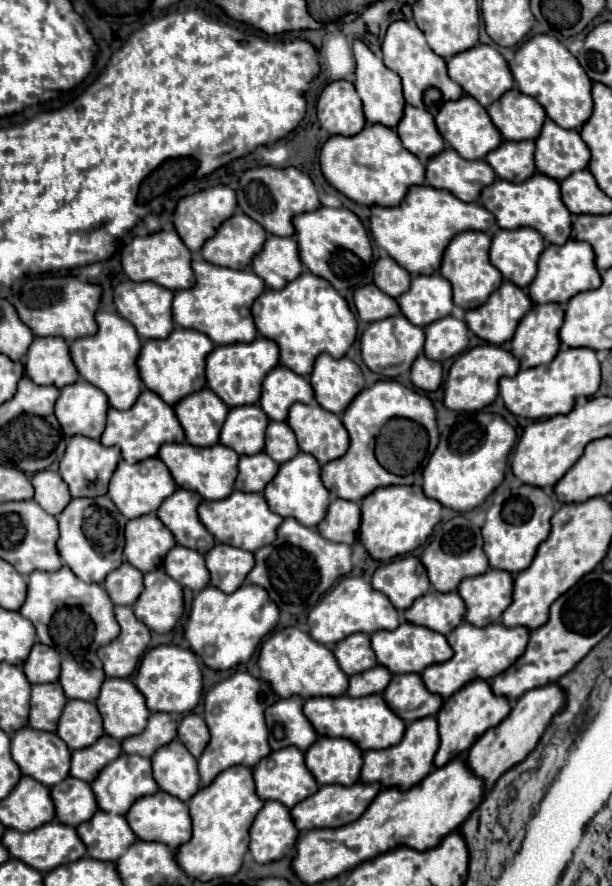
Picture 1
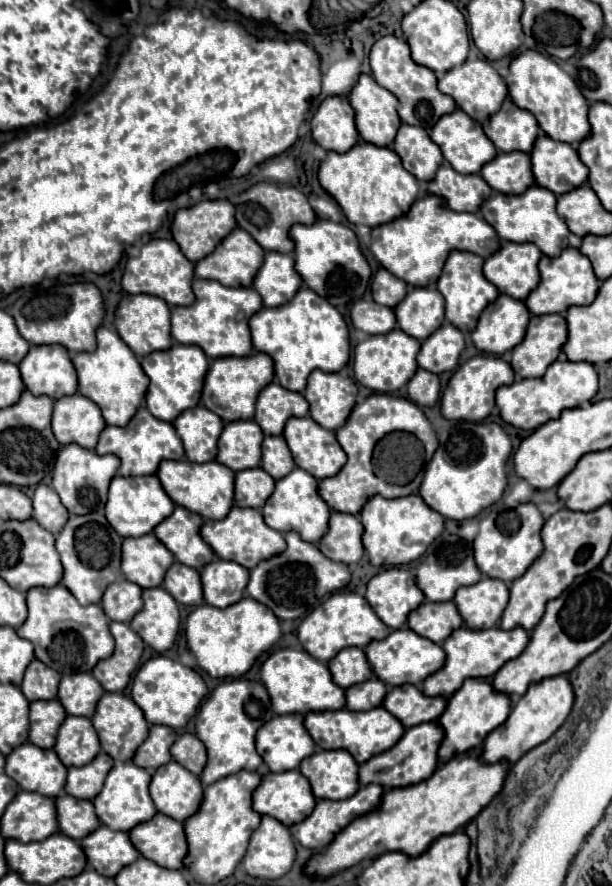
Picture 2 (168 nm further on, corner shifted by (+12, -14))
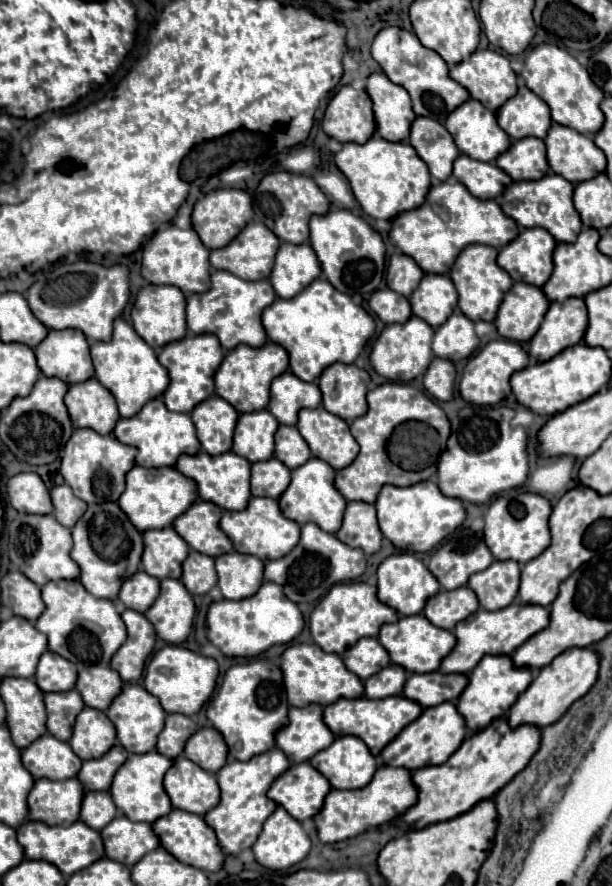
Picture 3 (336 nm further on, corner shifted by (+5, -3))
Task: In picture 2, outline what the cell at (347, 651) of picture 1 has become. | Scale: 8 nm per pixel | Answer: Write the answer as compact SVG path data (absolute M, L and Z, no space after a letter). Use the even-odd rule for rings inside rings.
M347 647L339 651L327 665L333 675L333 683L337 683L341 689L347 689L373 677L367 657L359 647Z

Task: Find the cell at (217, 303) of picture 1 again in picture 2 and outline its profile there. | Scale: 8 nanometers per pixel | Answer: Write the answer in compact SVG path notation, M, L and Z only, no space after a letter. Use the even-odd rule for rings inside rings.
M195 279L193 281L195 303L187 307L171 309L171 337L185 345L197 345L207 357L217 359L223 355L249 355L251 335L247 321L263 307L259 293L253 287L225 287L219 281Z

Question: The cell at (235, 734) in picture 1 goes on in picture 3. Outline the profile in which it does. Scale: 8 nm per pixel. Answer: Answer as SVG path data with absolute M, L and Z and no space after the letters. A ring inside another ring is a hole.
M270 660L234 664L224 674L220 690L208 702L206 716L224 736L230 748L230 758L250 760L256 754L272 750L276 746L276 734L288 724L288 700L282 670Z

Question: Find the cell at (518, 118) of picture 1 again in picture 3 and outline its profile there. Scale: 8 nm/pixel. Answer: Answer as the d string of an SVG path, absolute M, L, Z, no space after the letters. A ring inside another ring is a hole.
M526 86L518 88L516 96L512 96L496 112L496 116L498 116L500 128L514 140L526 138L526 136L546 138L548 128L552 124L548 104Z

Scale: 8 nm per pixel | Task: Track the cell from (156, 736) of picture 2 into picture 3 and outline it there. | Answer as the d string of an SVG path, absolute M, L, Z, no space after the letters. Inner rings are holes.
M168 714L166 716L166 726L158 736L158 752L164 756L170 756L172 760L182 756L186 740L196 732L196 722L188 716L182 714Z

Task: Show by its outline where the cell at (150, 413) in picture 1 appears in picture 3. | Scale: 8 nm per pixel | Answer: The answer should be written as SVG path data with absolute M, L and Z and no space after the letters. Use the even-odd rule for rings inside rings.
M162 398L150 400L136 416L122 418L114 428L114 434L116 434L116 438L120 442L138 448L136 464L146 466L146 468L174 466L178 456L182 456L182 454L198 454L200 452L200 442L196 438L196 428L192 424L190 414L170 412Z

